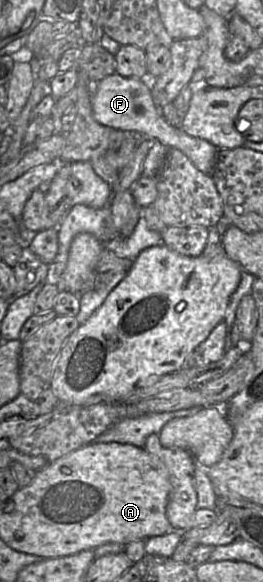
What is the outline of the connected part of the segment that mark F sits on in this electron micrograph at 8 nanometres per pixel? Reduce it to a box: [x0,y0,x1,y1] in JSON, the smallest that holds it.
[91,73,219,174]

